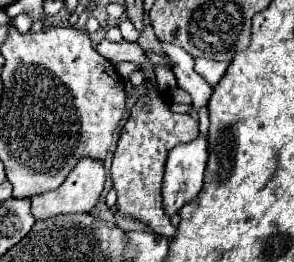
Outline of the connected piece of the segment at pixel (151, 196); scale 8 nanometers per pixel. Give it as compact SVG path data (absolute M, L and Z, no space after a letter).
M102 41L98 47L98 53L106 57L108 61L130 61L140 67L140 71L146 75L146 81L150 83L150 91L138 97L136 105L132 107L130 119L126 121L116 151L114 151L114 161L112 161L112 185L118 193L118 213L124 217L132 217L144 225L148 225L154 233L174 237L176 227L170 225L168 215L162 209L162 175L164 175L164 165L166 165L166 155L170 149L174 149L180 143L190 143L198 137L198 121L192 119L190 115L180 115L170 111L170 101L162 97L158 91L156 75L150 71L150 57L138 43L130 41Z

